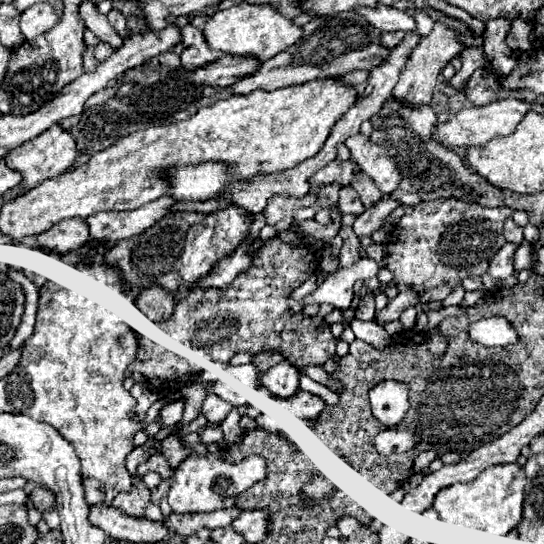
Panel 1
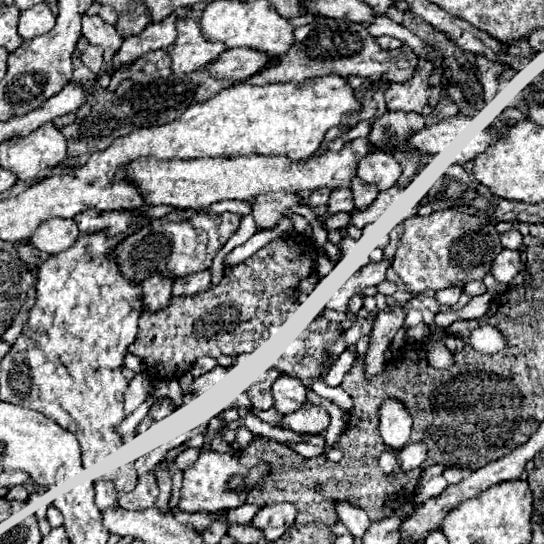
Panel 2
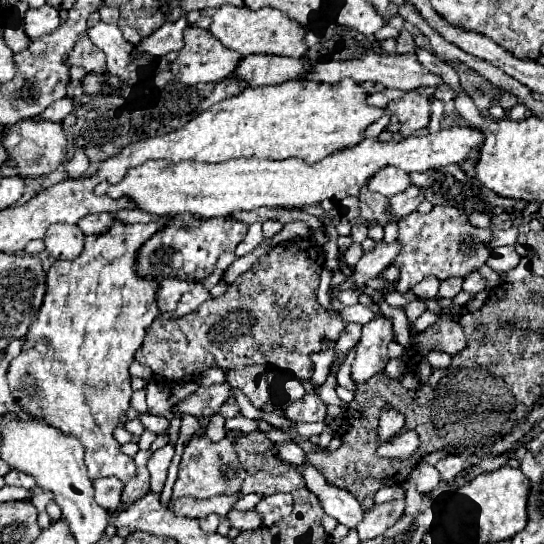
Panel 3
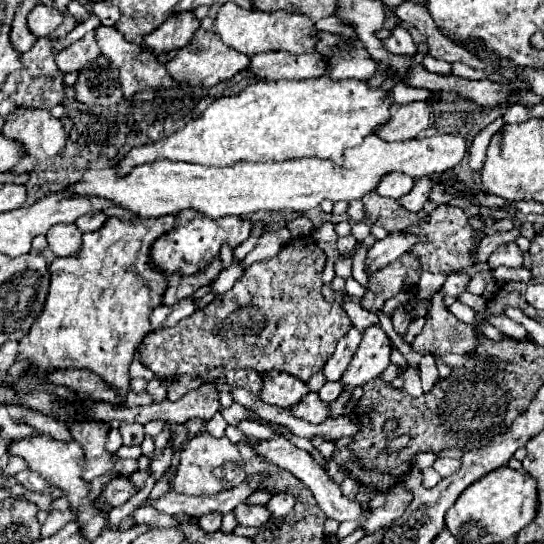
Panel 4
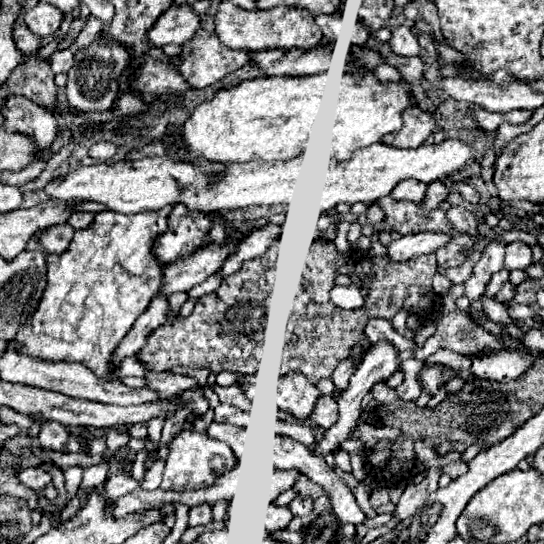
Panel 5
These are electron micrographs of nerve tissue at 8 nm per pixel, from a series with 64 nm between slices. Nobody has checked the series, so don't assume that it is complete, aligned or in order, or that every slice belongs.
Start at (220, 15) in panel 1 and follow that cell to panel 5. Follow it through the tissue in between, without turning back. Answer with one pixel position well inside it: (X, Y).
(284, 28)

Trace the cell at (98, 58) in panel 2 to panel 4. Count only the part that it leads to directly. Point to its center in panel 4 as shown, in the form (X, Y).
(83, 53)

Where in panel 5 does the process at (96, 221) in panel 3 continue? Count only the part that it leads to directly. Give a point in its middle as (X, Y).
(79, 219)

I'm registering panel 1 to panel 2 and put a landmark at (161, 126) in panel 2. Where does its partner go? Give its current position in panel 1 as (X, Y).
(170, 127)

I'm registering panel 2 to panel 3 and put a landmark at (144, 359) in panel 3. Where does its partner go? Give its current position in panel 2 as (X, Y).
(137, 351)

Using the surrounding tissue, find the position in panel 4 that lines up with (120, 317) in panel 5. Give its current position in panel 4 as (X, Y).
(129, 319)

